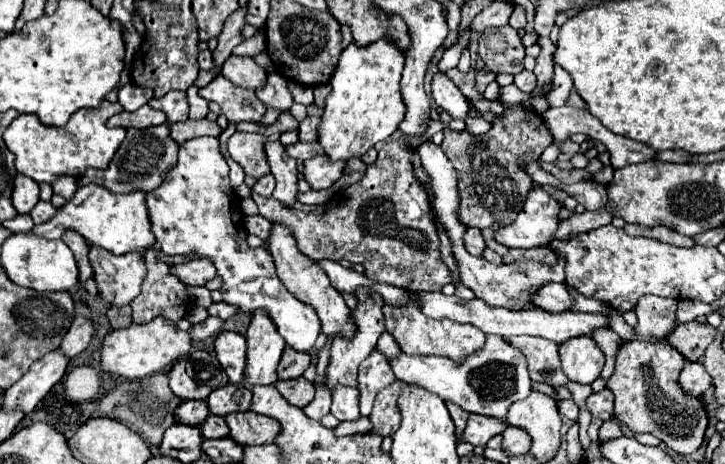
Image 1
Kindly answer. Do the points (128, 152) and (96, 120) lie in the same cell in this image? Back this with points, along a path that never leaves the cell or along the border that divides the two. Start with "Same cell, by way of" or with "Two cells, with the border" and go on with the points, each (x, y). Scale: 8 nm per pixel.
Two cells, with the border (78, 178), (84, 175), (90, 168), (94, 168), (94, 170), (106, 169), (109, 166), (110, 160), (113, 160), (117, 149), (125, 140), (127, 130)

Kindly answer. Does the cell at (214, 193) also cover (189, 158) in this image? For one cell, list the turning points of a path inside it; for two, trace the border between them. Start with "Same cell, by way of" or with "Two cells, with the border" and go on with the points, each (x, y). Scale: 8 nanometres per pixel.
Same cell, by way of (198, 176)

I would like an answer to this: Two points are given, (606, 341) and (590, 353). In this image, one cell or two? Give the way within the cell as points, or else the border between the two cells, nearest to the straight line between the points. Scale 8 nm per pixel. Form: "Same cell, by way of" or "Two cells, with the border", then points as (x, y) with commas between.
Two cells, with the border (589, 336), (605, 354), (606, 361), (601, 376)

